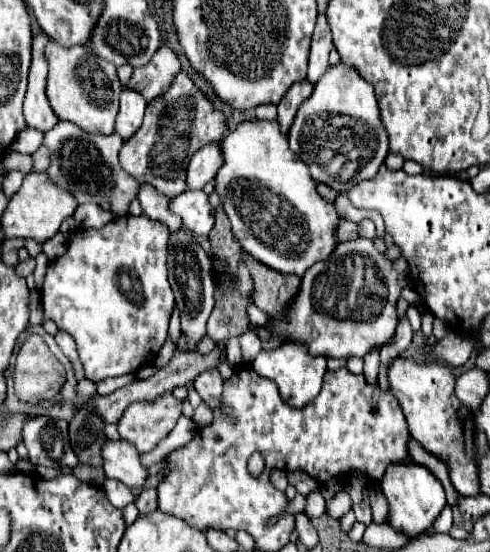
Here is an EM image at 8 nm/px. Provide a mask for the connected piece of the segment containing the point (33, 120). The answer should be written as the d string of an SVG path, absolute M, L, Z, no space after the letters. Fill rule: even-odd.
M39 35L33 39L33 61L29 71L29 85L23 105L23 115L29 127L45 133L55 127L59 121L53 109L49 107L49 101L45 97L45 77L47 77L47 61L43 57L43 47L47 43L47 35Z

